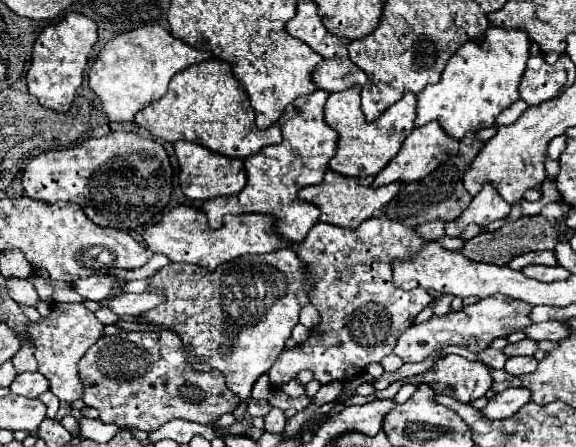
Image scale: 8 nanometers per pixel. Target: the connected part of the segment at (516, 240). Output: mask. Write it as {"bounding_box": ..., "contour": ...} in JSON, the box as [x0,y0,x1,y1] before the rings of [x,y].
{"bounding_box":[461,215,557,265],"contour":[[[541,215],[533,217],[521,217],[515,223],[503,225],[501,229],[487,233],[483,231],[481,235],[465,241],[461,253],[471,259],[471,261],[483,261],[483,263],[493,263],[493,265],[507,265],[513,257],[529,253],[529,251],[543,251],[543,249],[553,249],[557,245],[557,229],[549,221],[545,221]]]}

